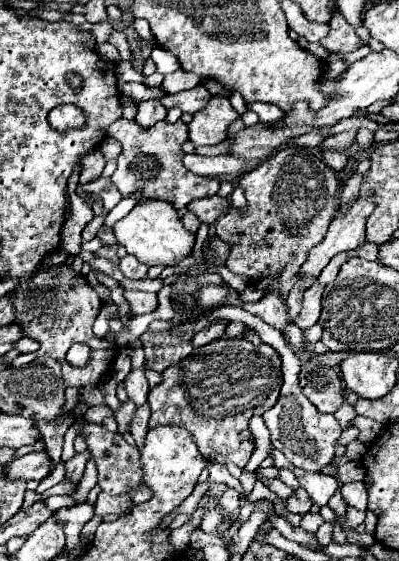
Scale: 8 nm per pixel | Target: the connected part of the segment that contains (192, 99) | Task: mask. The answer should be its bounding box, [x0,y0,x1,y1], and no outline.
[161,86,211,114]

